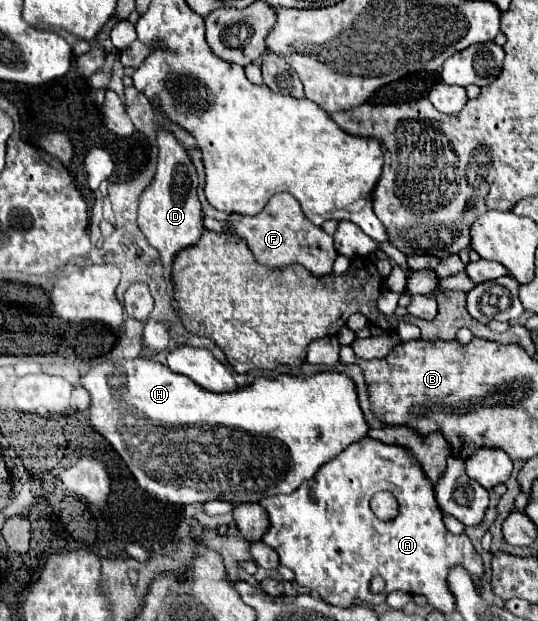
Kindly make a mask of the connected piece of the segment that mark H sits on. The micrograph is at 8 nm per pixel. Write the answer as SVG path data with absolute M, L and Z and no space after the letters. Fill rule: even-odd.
M135 358L135 360L109 360L109 362L103 362L103 364L95 366L93 370L89 370L87 374L83 374L79 384L83 388L87 388L89 394L91 394L91 426L111 442L111 446L119 452L119 456L123 458L127 468L133 472L137 484L149 496L153 496L161 502L173 504L173 506L185 506L185 504L193 504L193 502L203 504L203 502L209 502L209 500L225 500L225 502L231 502L231 504L259 502L261 498L267 498L267 496L291 494L305 480L311 480L323 464L331 462L347 446L351 446L353 442L359 442L361 438L365 438L369 434L369 424L365 422L363 410L361 410L359 400L357 400L355 382L347 374L341 374L341 372L319 372L319 374L313 374L313 376L279 374L277 378L259 376L259 378L255 378L253 384L249 384L245 388L225 392L225 394L215 394L215 392L209 392L209 390L197 386L191 378L185 378L183 374L173 374L167 366L163 366L163 364L159 364L151 358ZM117 422L125 422L125 424L135 426L135 428L121 428L121 426L117 426ZM215 432L221 432L221 442L215 438Z

